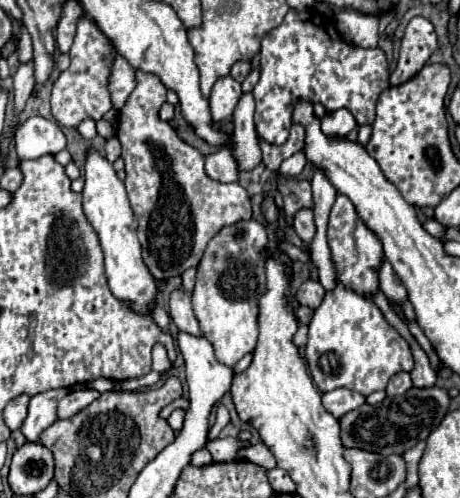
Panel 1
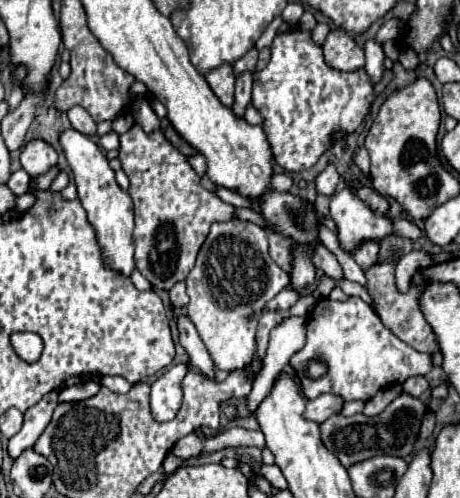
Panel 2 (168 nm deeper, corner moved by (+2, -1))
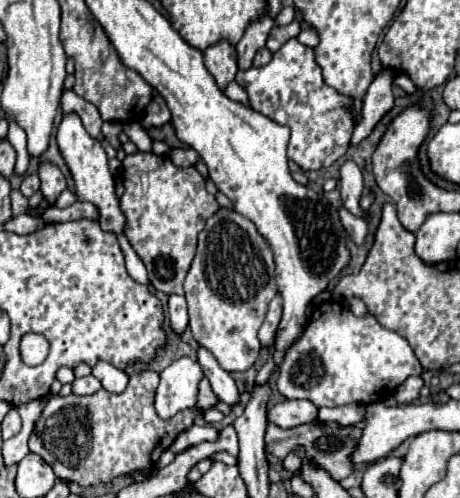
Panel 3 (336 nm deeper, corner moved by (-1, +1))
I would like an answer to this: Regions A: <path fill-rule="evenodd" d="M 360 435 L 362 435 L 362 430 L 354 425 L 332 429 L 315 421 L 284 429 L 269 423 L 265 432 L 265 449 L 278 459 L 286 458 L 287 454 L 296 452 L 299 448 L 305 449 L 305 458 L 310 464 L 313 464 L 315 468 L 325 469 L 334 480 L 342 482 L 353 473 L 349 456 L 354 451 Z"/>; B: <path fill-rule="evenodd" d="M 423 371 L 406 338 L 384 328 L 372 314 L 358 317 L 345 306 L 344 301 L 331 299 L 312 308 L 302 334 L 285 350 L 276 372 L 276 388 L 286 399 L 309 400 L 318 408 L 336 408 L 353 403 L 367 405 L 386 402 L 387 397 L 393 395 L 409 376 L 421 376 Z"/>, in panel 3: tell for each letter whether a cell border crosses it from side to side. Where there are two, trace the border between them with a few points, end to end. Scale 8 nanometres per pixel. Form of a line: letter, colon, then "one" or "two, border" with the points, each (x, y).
A: one
B: one

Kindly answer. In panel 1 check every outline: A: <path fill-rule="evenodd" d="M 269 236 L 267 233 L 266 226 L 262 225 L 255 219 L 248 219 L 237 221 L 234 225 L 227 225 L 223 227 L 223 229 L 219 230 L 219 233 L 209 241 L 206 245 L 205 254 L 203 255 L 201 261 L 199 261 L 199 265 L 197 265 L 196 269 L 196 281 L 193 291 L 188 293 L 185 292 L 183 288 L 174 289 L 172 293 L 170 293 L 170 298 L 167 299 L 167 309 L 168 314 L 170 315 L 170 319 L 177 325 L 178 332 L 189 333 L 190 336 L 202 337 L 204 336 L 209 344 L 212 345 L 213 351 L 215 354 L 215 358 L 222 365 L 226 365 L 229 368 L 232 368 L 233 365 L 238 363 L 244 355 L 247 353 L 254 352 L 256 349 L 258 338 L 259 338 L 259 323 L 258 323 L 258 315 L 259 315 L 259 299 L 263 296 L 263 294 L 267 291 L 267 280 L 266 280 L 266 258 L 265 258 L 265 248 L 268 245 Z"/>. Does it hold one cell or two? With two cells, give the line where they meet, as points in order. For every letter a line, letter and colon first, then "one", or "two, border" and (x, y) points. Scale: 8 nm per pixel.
A: two, border (189, 293), (192, 311), (203, 335)

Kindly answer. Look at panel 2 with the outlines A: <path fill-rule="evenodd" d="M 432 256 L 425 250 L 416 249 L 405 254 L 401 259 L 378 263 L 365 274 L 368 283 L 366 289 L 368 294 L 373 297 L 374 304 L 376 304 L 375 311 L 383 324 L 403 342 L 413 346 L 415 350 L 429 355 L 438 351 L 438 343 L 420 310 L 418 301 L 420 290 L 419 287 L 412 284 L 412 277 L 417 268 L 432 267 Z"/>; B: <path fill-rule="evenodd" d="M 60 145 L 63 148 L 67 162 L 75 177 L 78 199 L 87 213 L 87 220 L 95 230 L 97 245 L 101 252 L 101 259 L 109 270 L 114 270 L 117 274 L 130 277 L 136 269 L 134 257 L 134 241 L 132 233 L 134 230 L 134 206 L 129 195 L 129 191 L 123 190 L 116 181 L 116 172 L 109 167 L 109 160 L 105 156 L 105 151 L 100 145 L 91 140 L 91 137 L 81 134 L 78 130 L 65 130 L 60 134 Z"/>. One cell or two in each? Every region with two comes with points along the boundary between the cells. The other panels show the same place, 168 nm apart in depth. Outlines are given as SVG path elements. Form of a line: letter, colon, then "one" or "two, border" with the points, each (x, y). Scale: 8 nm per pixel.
A: two, border (398, 259), (394, 267), (395, 287), (404, 293), (408, 290), (411, 283)
B: one

